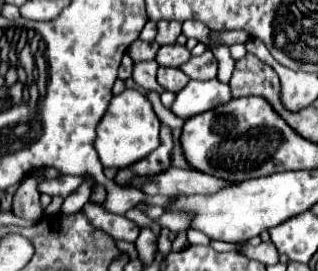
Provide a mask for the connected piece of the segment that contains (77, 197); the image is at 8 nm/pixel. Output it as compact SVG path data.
M85 177L85 185L81 185L77 191L73 191L73 193L65 199L65 203L63 203L63 207L61 207L61 213L63 213L63 215L69 215L69 213L75 213L75 211L81 211L83 205L89 201L89 193L91 193L93 185L95 185L93 177Z

